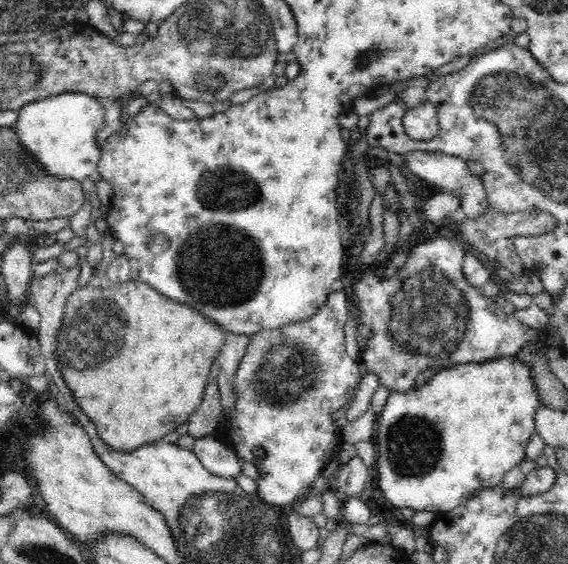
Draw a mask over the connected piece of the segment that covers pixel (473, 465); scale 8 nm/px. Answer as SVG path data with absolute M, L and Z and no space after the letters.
M516 355L500 357L498 359L476 362L473 364L458 364L454 367L437 370L437 373L430 378L430 381L418 387L413 386L408 391L390 392L386 405L377 416L378 440L376 443L376 476L373 481L382 492L382 495L395 508L410 508L416 512L441 512L447 513L455 509L462 502L477 495L487 488L498 487L507 472L518 467L526 459L526 445L535 431L535 415L538 406L541 404L537 394L536 383L532 377L530 368L524 365Z

